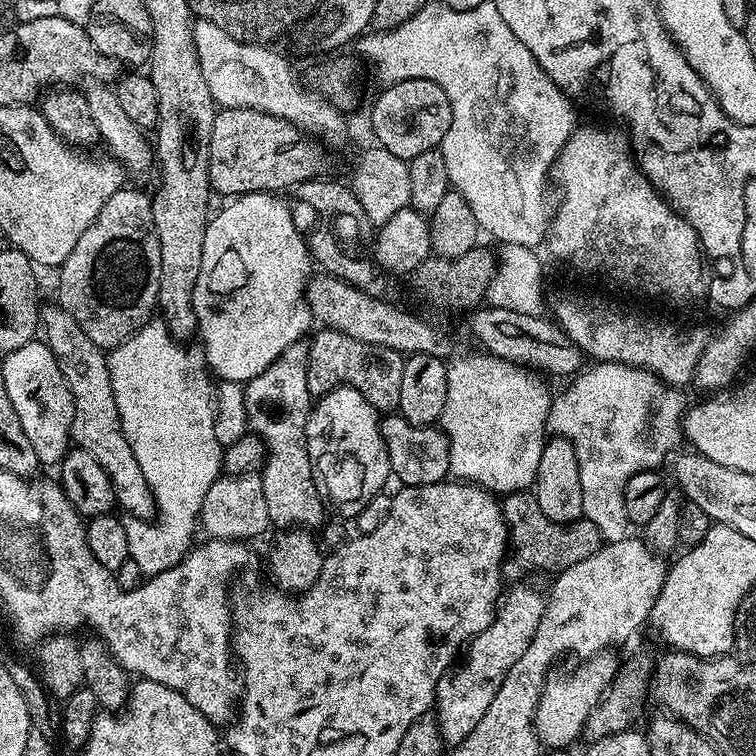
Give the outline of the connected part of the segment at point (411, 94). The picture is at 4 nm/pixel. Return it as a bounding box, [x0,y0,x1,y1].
[372,80,452,161]

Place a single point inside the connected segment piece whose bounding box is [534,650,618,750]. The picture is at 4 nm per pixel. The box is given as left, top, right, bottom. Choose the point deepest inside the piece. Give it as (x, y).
(565, 706)

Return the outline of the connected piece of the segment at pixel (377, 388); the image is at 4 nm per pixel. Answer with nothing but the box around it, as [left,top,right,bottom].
[306,327,405,413]

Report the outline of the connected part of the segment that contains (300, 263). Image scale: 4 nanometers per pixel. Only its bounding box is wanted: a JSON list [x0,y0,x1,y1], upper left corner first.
[196,192,314,386]

